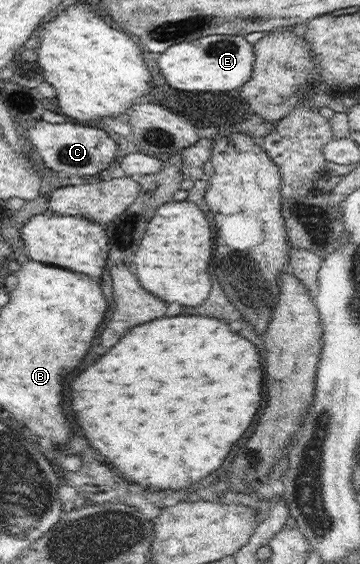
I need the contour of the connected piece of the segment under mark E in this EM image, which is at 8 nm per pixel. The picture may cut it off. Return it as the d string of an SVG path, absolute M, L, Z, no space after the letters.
M209 36L167 48L159 56L157 66L171 86L193 92L241 88L251 78L254 62L253 45L243 36Z

